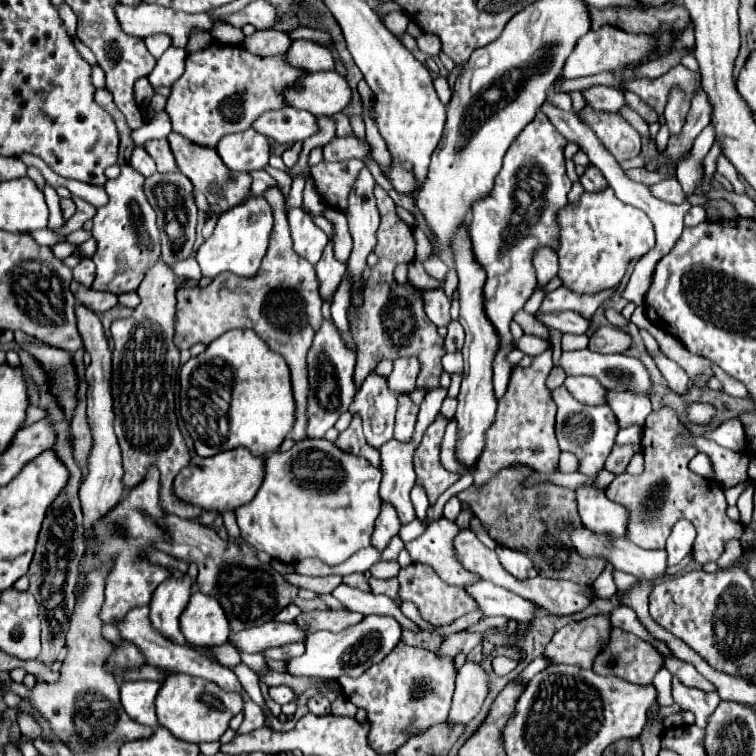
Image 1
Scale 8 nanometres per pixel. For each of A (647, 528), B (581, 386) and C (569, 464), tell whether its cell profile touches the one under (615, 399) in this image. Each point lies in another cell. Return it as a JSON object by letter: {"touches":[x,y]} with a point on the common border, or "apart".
{"A":{"touches":[646,418]},"B":{"touches":[605,398]},"C":"apart"}

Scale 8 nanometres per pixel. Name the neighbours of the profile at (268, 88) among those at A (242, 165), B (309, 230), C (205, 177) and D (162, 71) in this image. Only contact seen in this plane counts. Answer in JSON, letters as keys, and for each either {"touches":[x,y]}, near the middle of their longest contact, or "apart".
{"A":{"touches":[232,133]},"B":"apart","C":{"touches":[192,140]},"D":{"touches":[182,72]}}

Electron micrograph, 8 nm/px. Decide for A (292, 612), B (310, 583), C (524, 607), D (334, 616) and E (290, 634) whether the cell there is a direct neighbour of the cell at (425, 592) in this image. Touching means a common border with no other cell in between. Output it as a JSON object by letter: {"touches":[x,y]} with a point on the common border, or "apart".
{"A":"apart","B":"apart","C":{"touches":[472,597]},"D":"apart","E":"apart"}

